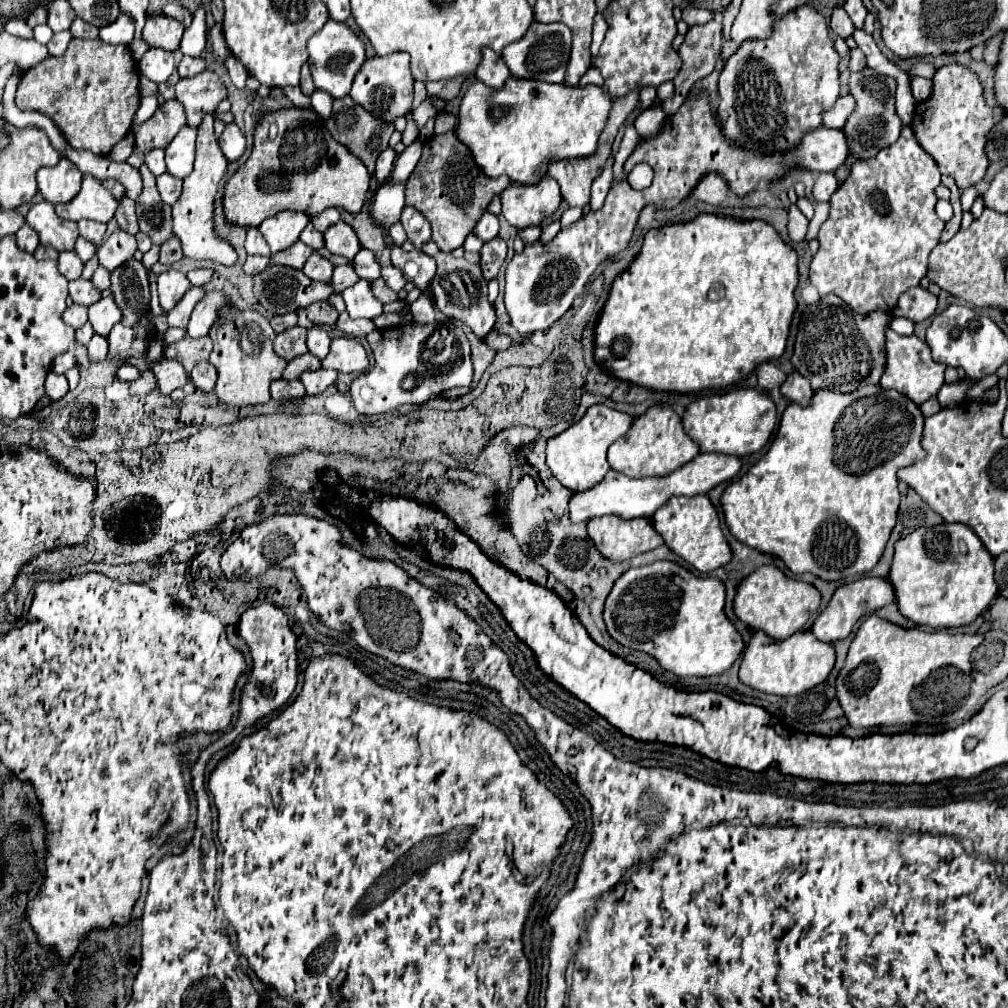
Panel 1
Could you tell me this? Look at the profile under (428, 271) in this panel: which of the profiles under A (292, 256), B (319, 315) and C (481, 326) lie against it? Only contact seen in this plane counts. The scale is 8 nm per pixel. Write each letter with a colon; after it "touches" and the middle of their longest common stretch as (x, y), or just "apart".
A: apart
B: apart
C: touches (435, 266)

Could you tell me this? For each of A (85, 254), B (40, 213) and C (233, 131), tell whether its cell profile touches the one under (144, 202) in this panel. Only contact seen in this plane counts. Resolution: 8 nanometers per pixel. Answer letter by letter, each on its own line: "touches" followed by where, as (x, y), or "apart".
A: apart
B: apart
C: apart

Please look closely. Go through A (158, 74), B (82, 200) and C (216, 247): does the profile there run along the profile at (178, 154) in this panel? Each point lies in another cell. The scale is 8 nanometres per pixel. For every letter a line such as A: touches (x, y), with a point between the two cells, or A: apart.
A: apart
B: apart
C: touches (194, 157)

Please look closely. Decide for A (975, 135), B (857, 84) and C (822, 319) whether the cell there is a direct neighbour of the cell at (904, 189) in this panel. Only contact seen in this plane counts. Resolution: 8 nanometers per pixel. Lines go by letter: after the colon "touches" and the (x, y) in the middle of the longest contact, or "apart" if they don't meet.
A: touches (925, 150)
B: touches (885, 146)
C: touches (852, 308)

